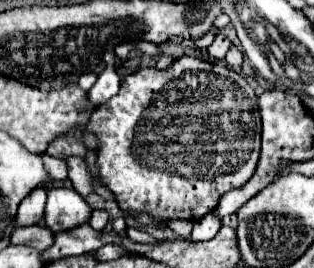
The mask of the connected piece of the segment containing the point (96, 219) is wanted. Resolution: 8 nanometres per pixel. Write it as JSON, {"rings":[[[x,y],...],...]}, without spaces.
{"rings":[[[94,210],[88,224],[90,224],[94,230],[104,230],[104,226],[108,224],[108,220],[110,220],[110,216],[108,216],[106,210]]]}

